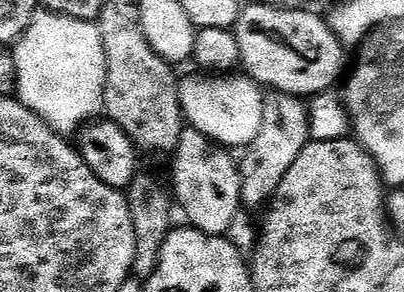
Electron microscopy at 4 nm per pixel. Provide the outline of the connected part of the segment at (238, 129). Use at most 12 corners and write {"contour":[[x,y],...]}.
{"contour":[[246,75],[178,82],[182,120],[219,147],[243,145],[265,111]]}

